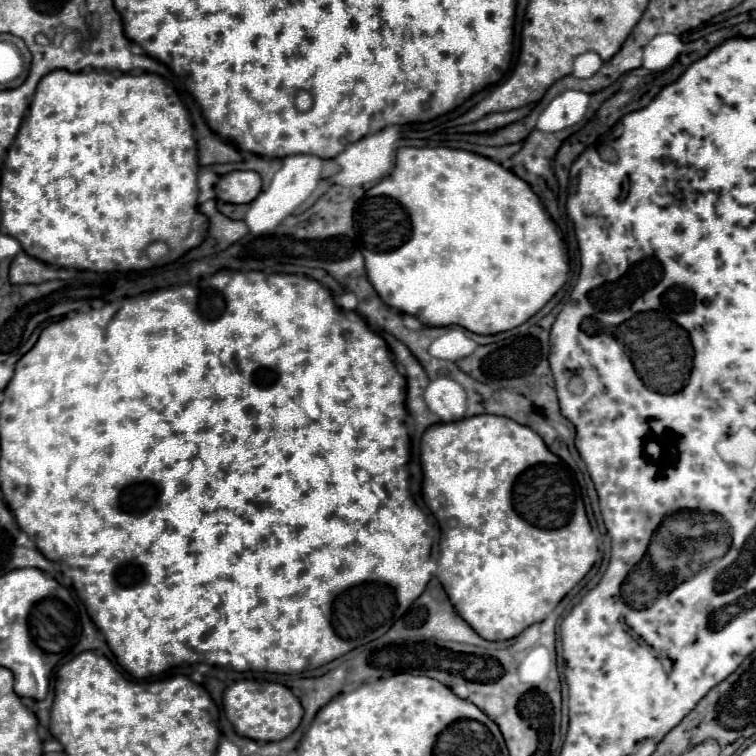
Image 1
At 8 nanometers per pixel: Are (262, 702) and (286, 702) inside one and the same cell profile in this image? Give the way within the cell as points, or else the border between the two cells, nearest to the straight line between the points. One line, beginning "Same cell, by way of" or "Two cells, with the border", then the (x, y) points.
Same cell, by way of (274, 704)

